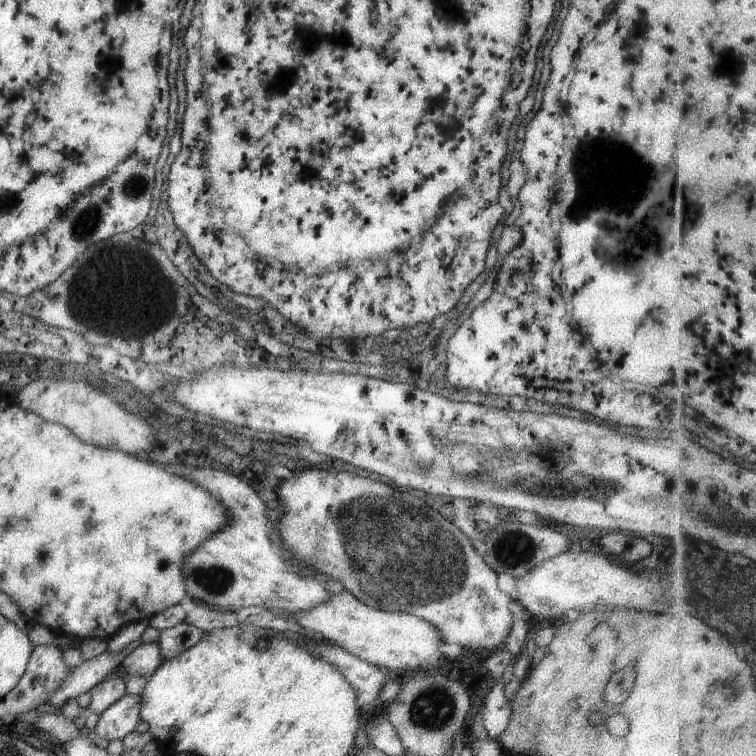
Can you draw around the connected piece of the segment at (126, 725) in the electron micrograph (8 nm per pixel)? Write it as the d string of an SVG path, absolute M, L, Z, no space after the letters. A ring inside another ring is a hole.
M125 694L107 706L98 714L99 719L93 728L91 737L95 746L105 750L109 741L122 740L133 732L140 722L138 713L139 697L135 694Z

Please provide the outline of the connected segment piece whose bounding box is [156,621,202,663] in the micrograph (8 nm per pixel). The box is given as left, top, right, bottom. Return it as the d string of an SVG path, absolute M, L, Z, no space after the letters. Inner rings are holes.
M184 621L171 628L159 630L157 643L161 650L161 662L167 662L169 658L175 658L177 654L181 654L183 650L191 648L199 638L201 638L201 630L185 624Z

